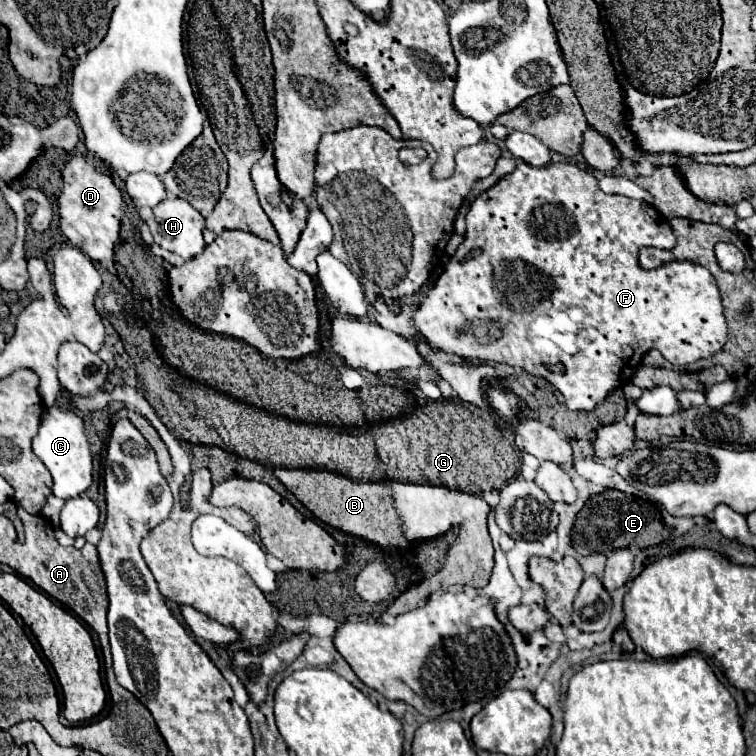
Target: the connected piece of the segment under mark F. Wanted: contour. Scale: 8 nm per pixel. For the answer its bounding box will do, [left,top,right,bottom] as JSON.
[415,161,727,411]

